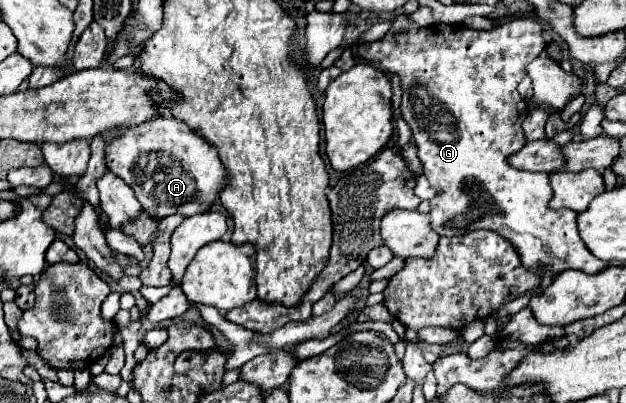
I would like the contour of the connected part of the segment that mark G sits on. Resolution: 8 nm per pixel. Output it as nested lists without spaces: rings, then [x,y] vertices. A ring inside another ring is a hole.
[[[524,17],[524,19],[512,19],[512,21],[506,21],[506,23],[498,23],[490,31],[474,31],[474,29],[466,29],[466,27],[460,27],[460,25],[432,25],[432,27],[410,25],[402,33],[388,31],[382,39],[378,39],[374,43],[362,43],[362,45],[358,45],[358,55],[362,59],[368,59],[368,61],[378,61],[384,71],[398,73],[402,77],[402,91],[404,91],[402,93],[402,99],[404,99],[402,101],[402,117],[404,117],[404,121],[412,129],[414,143],[418,147],[418,157],[424,163],[424,175],[430,181],[430,185],[436,187],[436,191],[438,191],[436,197],[430,199],[430,213],[428,215],[430,215],[432,229],[438,235],[444,235],[444,237],[462,235],[462,233],[468,233],[472,229],[488,229],[488,231],[498,233],[500,237],[504,237],[506,241],[510,241],[516,247],[516,251],[518,251],[518,255],[522,259],[522,265],[528,271],[540,273],[540,285],[538,285],[538,289],[546,289],[546,287],[550,287],[550,283],[554,281],[554,277],[558,273],[566,271],[566,269],[580,269],[580,271],[586,271],[586,273],[600,273],[600,271],[608,269],[610,265],[604,263],[604,261],[600,261],[600,259],[596,259],[596,255],[592,255],[588,251],[588,247],[584,245],[584,241],[580,239],[578,225],[576,225],[576,217],[578,217],[576,211],[570,211],[570,209],[554,211],[554,209],[548,207],[548,203],[552,199],[552,187],[550,187],[548,173],[526,173],[526,171],[518,171],[518,169],[510,167],[508,161],[506,161],[512,151],[518,151],[526,143],[526,137],[524,137],[524,131],[522,131],[522,121],[528,115],[528,107],[526,107],[526,101],[518,93],[518,83],[528,75],[526,73],[526,65],[530,61],[534,61],[544,51],[544,45],[546,43],[544,43],[540,31],[542,31],[542,27],[534,19],[528,19],[528,17]]]

